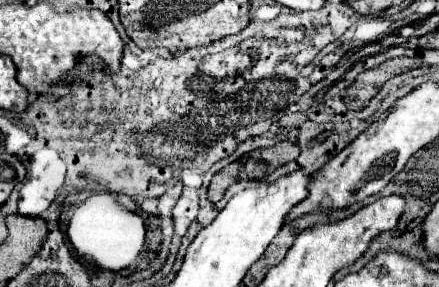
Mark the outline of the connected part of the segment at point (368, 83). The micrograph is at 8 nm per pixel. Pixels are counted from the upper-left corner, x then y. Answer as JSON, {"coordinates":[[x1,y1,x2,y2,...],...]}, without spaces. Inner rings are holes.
{"coordinates":[[414,56,414,58,396,58,396,60,388,60,372,70,366,70,358,76,358,80,346,88,342,92,342,100,346,102,346,106,350,110,362,110,368,106,368,102,378,94,378,90,384,86,384,82,388,82,390,78,404,74,408,70,420,68,422,66,422,58]]}

